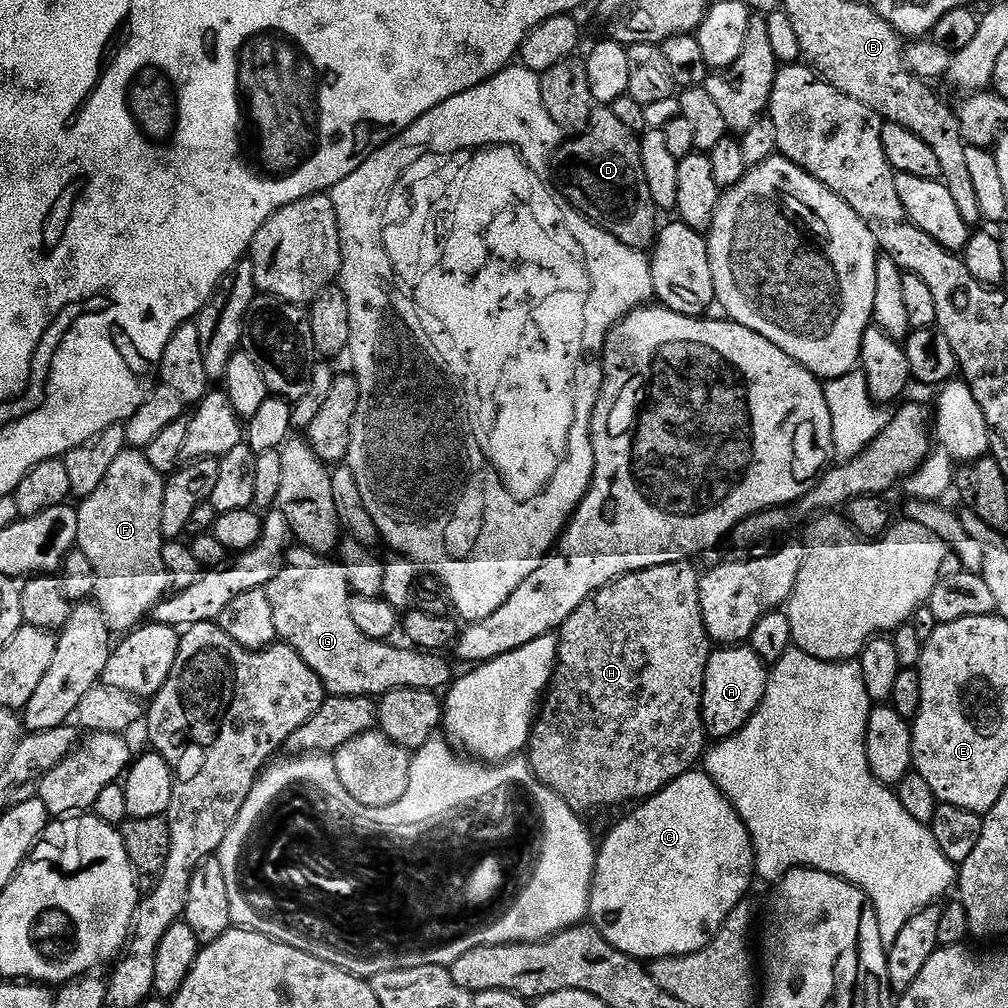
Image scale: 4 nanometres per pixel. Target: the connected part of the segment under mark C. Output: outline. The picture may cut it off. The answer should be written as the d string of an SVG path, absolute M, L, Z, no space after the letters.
M693 770L682 774L674 782L666 785L663 790L657 792L655 796L649 796L647 800L639 806L633 807L632 810L633 812L625 820L618 821L609 830L608 837L604 841L599 841L596 853L596 869L592 875L592 893L588 903L590 923L602 934L602 938L606 938L606 942L610 942L610 946L614 946L620 952L625 952L627 956L633 956L634 959L641 962L661 960L667 956L689 956L695 952L700 952L715 938L718 930L722 930L730 910L734 910L734 906L741 904L747 897L744 895L747 894L752 880L754 881L756 855L750 834L746 830L742 818L734 810L732 803L724 797L720 787L703 770Z

